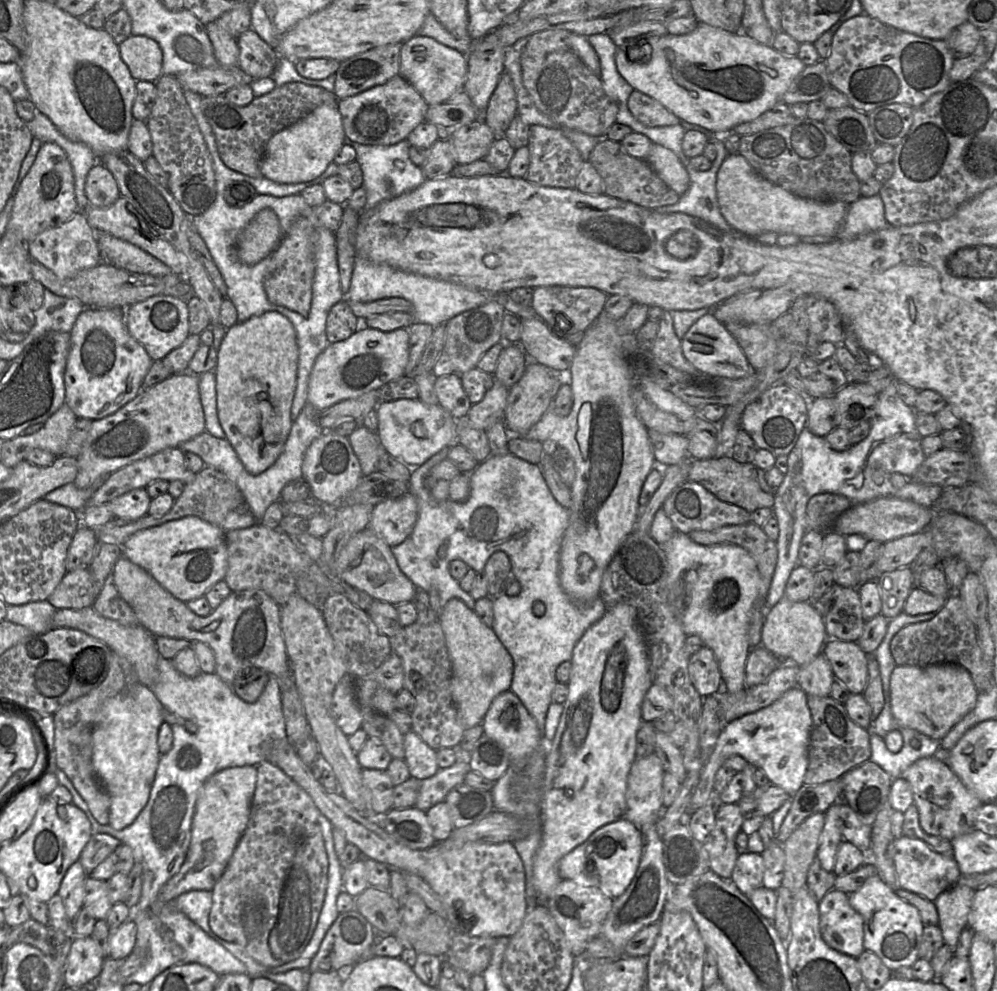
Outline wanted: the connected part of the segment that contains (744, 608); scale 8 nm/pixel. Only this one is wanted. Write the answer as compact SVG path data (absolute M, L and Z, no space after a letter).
M676 531L663 546L668 562L667 595L668 602L682 625L686 636L696 635L704 646L710 648L719 665L723 689L738 693L745 688L745 663L751 650L748 630L754 606L761 599L761 576L753 557L742 547L723 543L704 546L695 543L688 534Z

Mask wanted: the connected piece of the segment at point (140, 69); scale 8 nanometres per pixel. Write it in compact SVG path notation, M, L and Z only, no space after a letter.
M130 35L118 46L121 59L136 81L156 82L163 75L163 54L155 40L142 35Z

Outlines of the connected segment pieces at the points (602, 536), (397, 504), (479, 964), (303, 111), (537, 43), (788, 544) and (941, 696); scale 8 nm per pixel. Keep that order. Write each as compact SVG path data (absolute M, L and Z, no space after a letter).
M603 312L594 323L583 332L583 338L580 343L576 346L576 354L573 362L568 371L556 371L554 372L554 388L553 388L553 399L563 382L568 382L573 392L573 407L570 414L567 417L561 417L554 412L552 408L552 402L550 409L544 414L540 421L530 428L522 437L526 439L538 440L541 443L551 441L558 446L564 447L568 450L575 462L576 475L574 482L571 486L572 492L572 506L570 508L569 524L564 533L562 545L560 549L559 557L559 577L560 584L563 590L578 604L586 605L593 602L600 596L600 585L602 576L613 558L616 550L623 540L635 530L638 517L640 515L639 496L645 479L648 474L656 467L656 461L654 457L653 445L650 440L648 428L644 425L641 418L639 417L633 399L631 397L631 385L633 378L629 373L627 364L623 358L623 351L631 351L637 348L639 345L635 333L629 333L623 331L620 328L620 322L614 321L607 317Z
M409 491L376 505L368 527L392 548L411 535L418 516L418 501Z
M454 932L451 946L444 960L468 975L482 975L487 968L496 938L488 936L470 937Z
M301 82L277 86L271 92L255 97L246 106L237 106L226 99L224 94L205 96L202 110L209 122L219 156L230 169L252 178L263 177L260 162L267 142L279 131L298 122L322 104L335 105L338 99L334 92Z
M543 30L528 37L521 54L522 78L526 89L538 109L560 125L597 137L606 137L609 128L616 123L618 104L605 93L602 81L568 44L571 32L567 30Z
M893 380L877 395L877 403L873 410L873 416L869 421L870 431L863 441L851 446L844 452L837 452L828 446L825 438L814 435L806 427L802 430L794 448L788 454L788 469L782 483L775 490L772 507L772 513L776 517L779 526L779 536L776 540L778 559L766 597L766 612L785 597L787 580L793 569L798 565L798 551L801 540L808 531L806 507L812 496L823 493L838 494L847 497L853 505L869 502L880 497L895 496L897 488L890 482L891 475L900 473L911 479L924 461L926 455L921 447L922 436L916 427L917 413L898 396L896 391L897 382L898 380Z
M956 664L896 666L890 677L890 706L896 721L941 740L975 706L978 692L970 673Z

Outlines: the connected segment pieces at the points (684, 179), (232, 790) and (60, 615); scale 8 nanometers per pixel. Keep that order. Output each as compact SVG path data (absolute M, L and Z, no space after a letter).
M653 143L645 160L678 195L682 196L688 190L690 186L689 173L672 150Z
M253 765L222 769L204 782L196 802L185 862L180 871L160 889L160 901L173 902L175 898L191 890L212 891L248 825L256 782L257 766Z
M93 607L82 609L58 609L53 615L54 628L71 628L83 631L109 646L118 655L127 659L136 671L138 682L146 687L155 685L159 678L155 637L142 625L125 625L98 614Z

